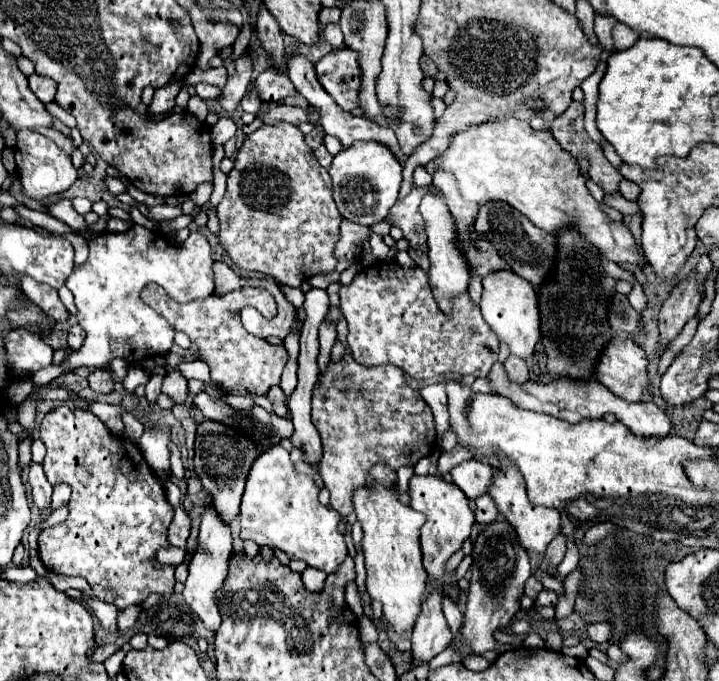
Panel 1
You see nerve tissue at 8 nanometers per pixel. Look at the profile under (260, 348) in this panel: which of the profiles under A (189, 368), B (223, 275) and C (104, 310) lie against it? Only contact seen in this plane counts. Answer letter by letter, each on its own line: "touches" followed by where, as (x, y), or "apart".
A: touches (211, 377)
B: touches (227, 292)
C: touches (170, 297)

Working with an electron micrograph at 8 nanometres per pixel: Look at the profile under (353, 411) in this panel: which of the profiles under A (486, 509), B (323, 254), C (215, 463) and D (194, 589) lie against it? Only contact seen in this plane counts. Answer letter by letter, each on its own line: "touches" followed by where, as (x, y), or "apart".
A: apart
B: apart
C: apart
D: apart

